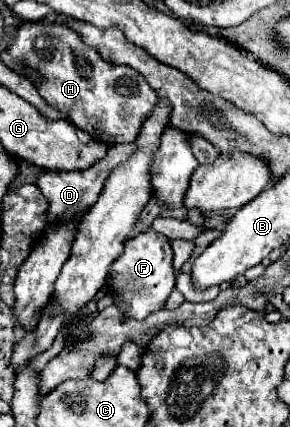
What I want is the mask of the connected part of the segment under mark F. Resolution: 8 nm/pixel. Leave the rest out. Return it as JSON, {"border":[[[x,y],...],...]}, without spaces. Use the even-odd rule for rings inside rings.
{"border":[[[145,231],[133,239],[127,239],[123,255],[119,255],[109,267],[109,277],[113,273],[115,277],[127,283],[127,291],[113,291],[115,305],[125,315],[139,321],[155,311],[165,309],[165,301],[175,289],[175,269],[171,261],[173,261],[173,251],[163,235],[157,235],[155,231]]]}

